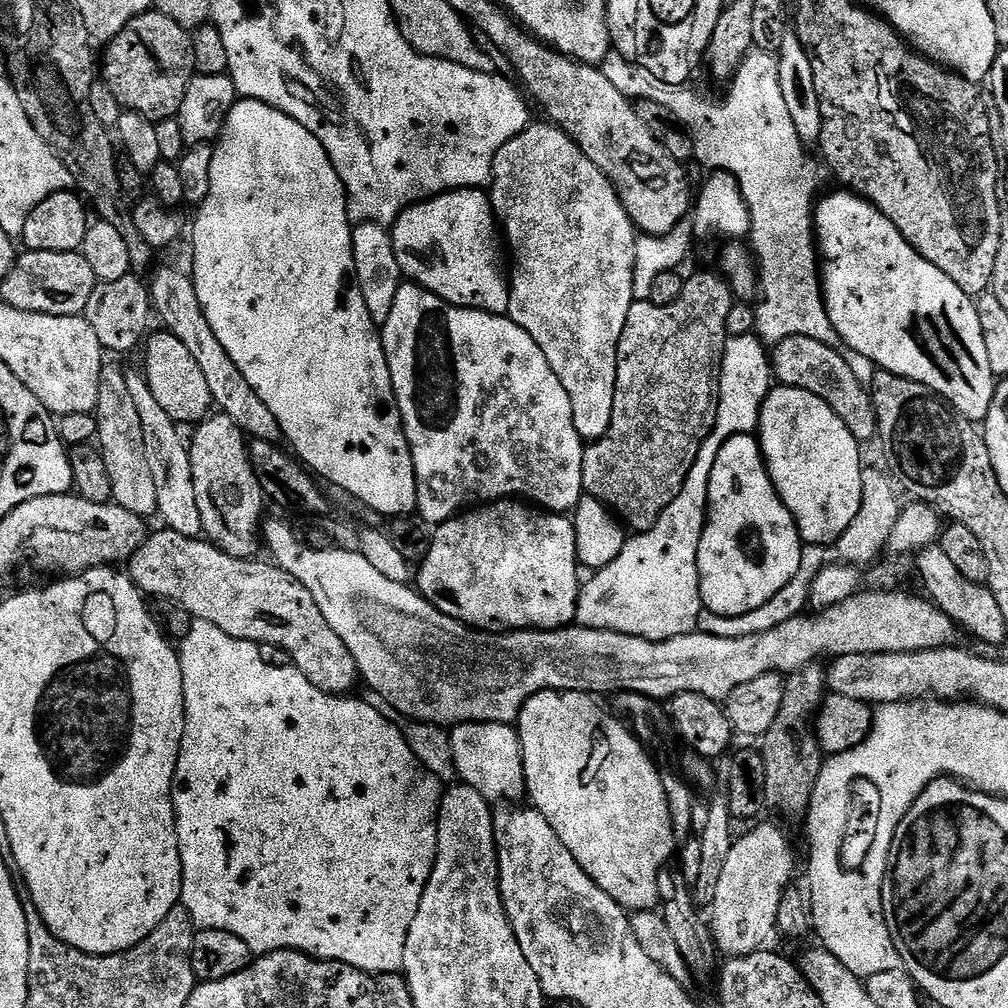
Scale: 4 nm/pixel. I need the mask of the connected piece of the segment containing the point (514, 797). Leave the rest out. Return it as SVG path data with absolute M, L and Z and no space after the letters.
M457 724L450 739L456 775L489 802L520 802L525 799L524 763L520 753L520 733L510 724Z

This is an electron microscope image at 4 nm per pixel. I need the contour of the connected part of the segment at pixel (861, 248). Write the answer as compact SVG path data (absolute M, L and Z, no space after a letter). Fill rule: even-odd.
M840 191L844 192L832 192L829 196L824 194L819 197L815 217L818 252L822 257L824 305L830 314L830 322L834 326L834 330L838 330L838 334L842 338L844 348L848 352L850 350L857 352L860 356L865 356L870 363L877 364L875 366L877 369L902 378L910 378L914 382L928 387L930 391L935 392L942 401L947 402L966 419L982 422L990 410L990 402L996 393L998 377L990 370L990 358L986 354L986 341L982 339L982 322L978 322L976 300L967 296L962 290L962 286L958 286L958 282L954 282L954 278L946 278L946 274L942 274L942 270L938 270L938 266L934 266L934 262L926 262L926 258L922 258L922 254L918 254L918 250L914 250L914 246L910 246L910 242L906 242L906 238L902 238L898 226L894 226L894 222L890 222L890 218L886 218L886 214L882 214L882 210L875 208L869 200L865 200L855 191Z

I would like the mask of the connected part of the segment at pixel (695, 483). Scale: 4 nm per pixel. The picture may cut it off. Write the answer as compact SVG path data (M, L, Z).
M755 334L742 337L729 336L724 343L724 357L720 360L720 401L716 424L711 434L702 442L702 450L698 450L698 458L694 458L694 466L690 466L690 474L686 474L686 482L682 490L660 513L658 522L648 532L642 532L625 539L622 554L610 562L610 566L597 568L592 576L583 581L580 597L576 603L575 623L581 628L594 630L610 630L630 634L647 640L669 640L682 634L697 631L698 614L702 609L700 602L700 575L698 574L698 542L704 533L704 521L708 519L708 483L714 470L714 458L718 458L718 450L732 436L747 436L755 433L760 427L760 411L764 399L774 387L772 361L769 349L763 340Z

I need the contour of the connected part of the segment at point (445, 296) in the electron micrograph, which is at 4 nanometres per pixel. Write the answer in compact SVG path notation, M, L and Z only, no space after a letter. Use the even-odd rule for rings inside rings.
M458 188L431 200L421 200L406 209L390 231L400 271L411 283L458 308L477 308L495 316L507 313L510 276L505 265L500 265L502 240L487 191Z

